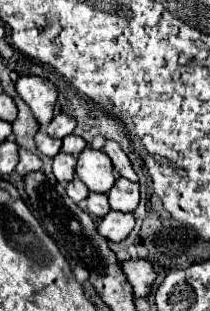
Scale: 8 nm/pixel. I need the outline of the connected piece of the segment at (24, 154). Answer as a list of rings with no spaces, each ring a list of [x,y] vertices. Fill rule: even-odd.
[[[20,149],[20,163],[18,163],[16,171],[24,177],[24,175],[28,175],[32,171],[38,171],[38,169],[42,169],[42,159],[28,149]]]

